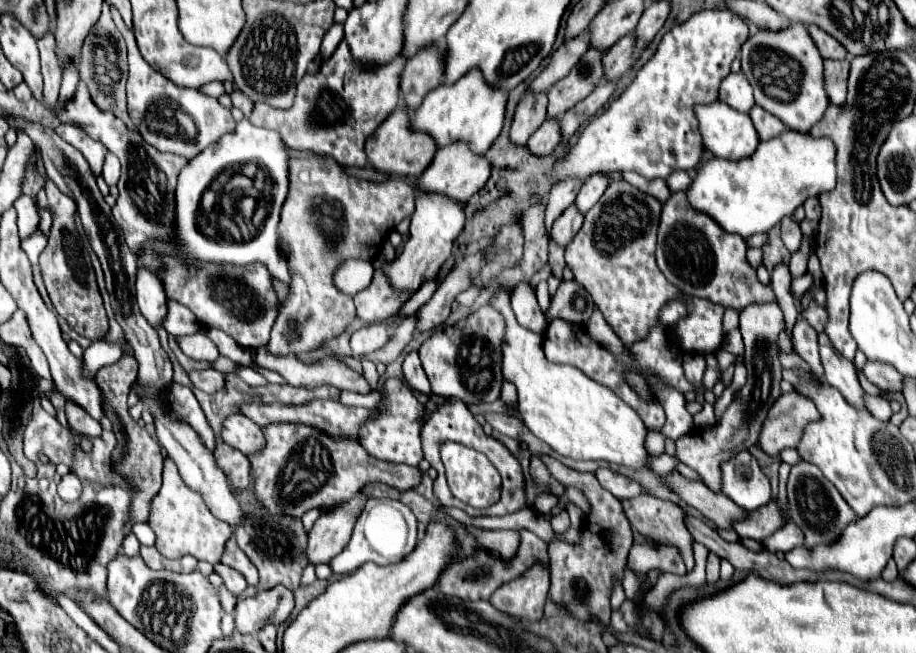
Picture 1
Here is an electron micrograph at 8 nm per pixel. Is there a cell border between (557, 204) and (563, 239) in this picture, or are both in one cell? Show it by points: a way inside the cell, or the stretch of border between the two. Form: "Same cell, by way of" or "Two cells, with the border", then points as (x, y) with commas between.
Two cells, with the border (550, 238), (553, 223), (565, 212), (565, 209), (568, 209), (572, 204), (574, 204)

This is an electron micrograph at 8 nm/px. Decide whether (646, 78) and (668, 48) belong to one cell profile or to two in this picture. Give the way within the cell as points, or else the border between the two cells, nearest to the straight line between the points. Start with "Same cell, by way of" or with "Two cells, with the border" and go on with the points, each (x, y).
Same cell, by way of (658, 65)

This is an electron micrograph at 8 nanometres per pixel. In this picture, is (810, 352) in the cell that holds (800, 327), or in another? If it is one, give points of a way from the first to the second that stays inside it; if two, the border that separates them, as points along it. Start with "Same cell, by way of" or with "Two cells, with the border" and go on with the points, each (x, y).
Same cell, by way of (805, 346)

